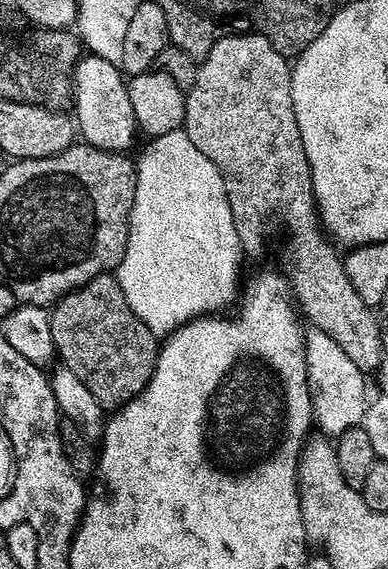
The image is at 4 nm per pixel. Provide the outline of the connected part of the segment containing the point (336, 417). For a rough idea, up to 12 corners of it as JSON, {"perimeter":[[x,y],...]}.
{"perimeter":[[324,331],[306,339],[317,428],[337,439],[366,414],[364,375]]}

